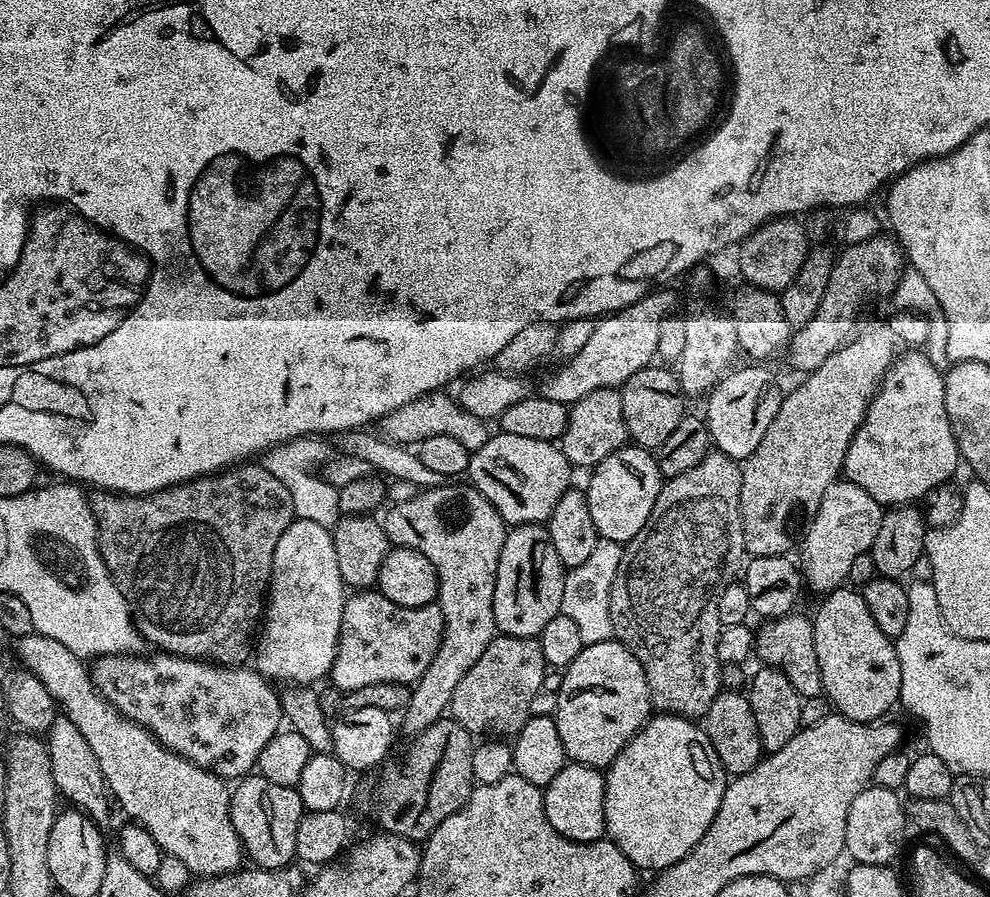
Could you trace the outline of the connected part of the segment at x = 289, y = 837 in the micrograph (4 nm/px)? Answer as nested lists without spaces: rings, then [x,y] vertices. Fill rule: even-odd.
[[[249,774],[239,781],[237,788],[231,789],[232,805],[230,818],[238,834],[240,844],[244,847],[247,859],[258,868],[286,868],[296,860],[296,843],[298,842],[298,822],[302,822],[306,811],[302,798],[295,788],[278,786],[270,778],[259,774]]]

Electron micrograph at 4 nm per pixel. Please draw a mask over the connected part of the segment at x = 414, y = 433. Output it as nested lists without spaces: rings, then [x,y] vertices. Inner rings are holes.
[[[444,390],[427,392],[424,396],[414,398],[414,402],[406,402],[406,406],[398,406],[398,410],[379,421],[379,431],[393,443],[405,446],[419,445],[421,440],[434,434],[446,434],[450,438],[458,438],[458,442],[462,442],[462,446],[466,446],[470,454],[478,451],[482,446],[486,446],[490,435],[489,425],[482,418],[460,407],[453,397],[451,400],[447,396],[448,394]]]

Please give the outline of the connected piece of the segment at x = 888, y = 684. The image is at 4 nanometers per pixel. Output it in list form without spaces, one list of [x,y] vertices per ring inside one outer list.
[[[852,586],[833,588],[823,597],[824,600],[811,617],[814,634],[814,654],[818,654],[818,670],[822,670],[823,695],[839,715],[848,720],[871,724],[879,721],[893,707],[897,707],[902,686],[902,666],[898,666],[898,654],[893,637],[878,630],[878,622],[870,614],[864,601],[863,591]]]

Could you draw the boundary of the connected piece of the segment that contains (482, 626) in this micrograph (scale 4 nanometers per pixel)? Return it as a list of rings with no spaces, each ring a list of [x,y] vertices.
[[[447,482],[437,488],[417,491],[410,502],[391,505],[387,510],[389,512],[382,516],[382,523],[389,541],[401,548],[418,550],[418,554],[425,556],[430,566],[434,566],[438,578],[435,603],[440,605],[444,619],[444,637],[438,646],[438,654],[434,654],[434,662],[430,662],[426,674],[422,674],[411,685],[408,704],[402,711],[405,737],[411,738],[438,722],[449,711],[454,688],[498,635],[494,622],[494,582],[498,574],[498,558],[502,554],[506,525],[498,510],[494,510],[484,495],[468,482]]]

